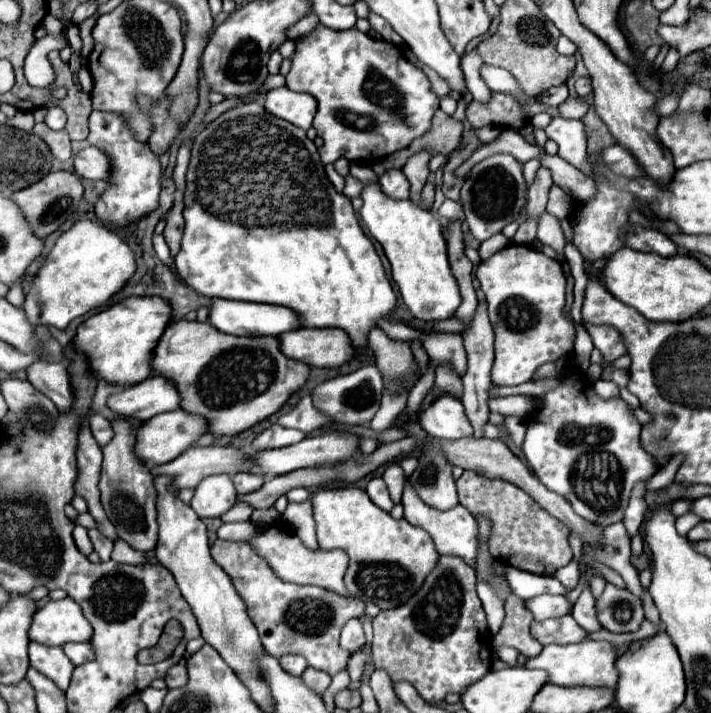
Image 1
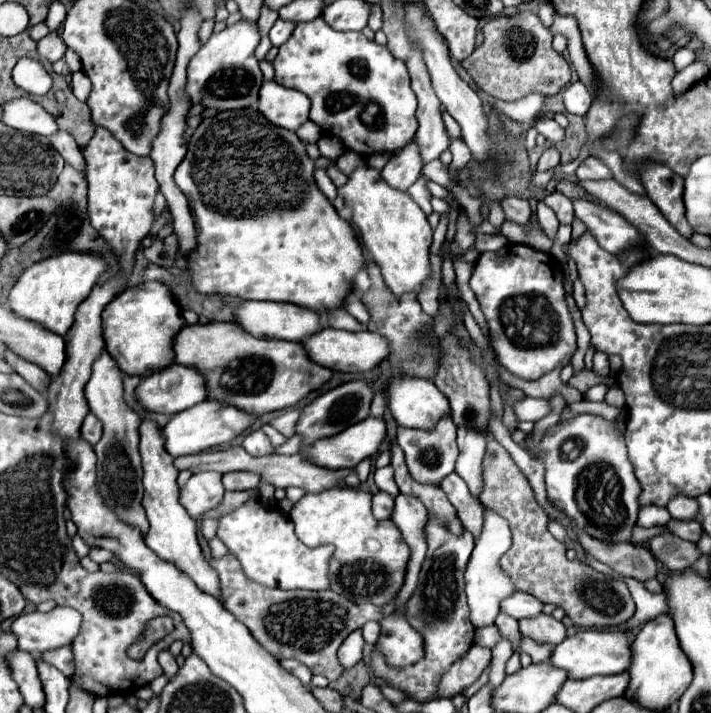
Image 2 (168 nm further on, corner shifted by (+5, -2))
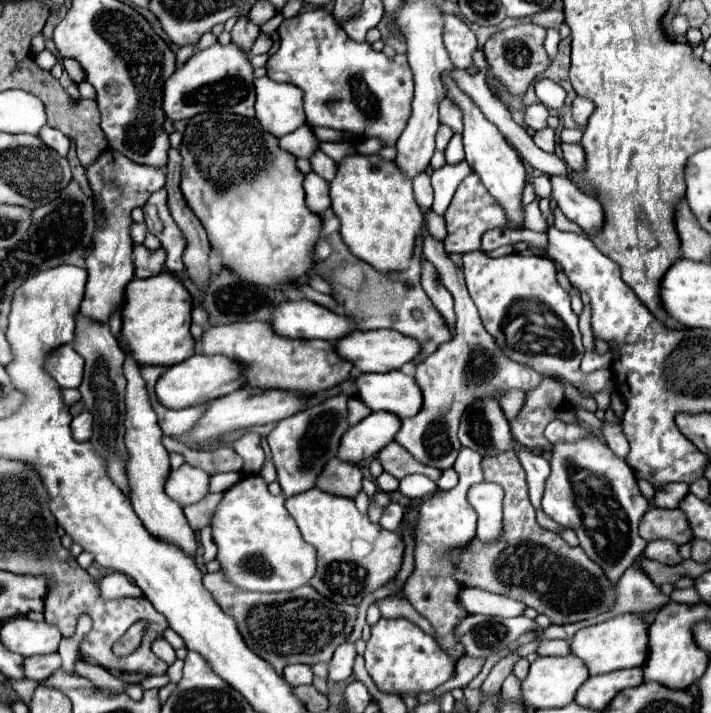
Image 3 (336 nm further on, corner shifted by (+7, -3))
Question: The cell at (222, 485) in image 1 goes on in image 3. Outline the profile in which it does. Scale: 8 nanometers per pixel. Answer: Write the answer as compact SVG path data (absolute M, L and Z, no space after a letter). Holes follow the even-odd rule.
M183 463L177 471L171 471L165 483L165 493L181 507L187 507L199 503L209 493L209 479L211 477L205 475L205 471Z

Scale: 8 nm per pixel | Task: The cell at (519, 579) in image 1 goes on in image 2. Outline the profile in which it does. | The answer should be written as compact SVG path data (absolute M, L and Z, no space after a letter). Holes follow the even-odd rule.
M487 510L483 514L483 530L479 538L475 540L475 550L467 562L465 568L465 594L471 608L471 622L475 628L491 626L495 622L495 616L499 614L499 600L513 594L515 586L509 580L509 576L499 568L501 553L505 553L512 544L512 533L505 518L501 518L497 512Z

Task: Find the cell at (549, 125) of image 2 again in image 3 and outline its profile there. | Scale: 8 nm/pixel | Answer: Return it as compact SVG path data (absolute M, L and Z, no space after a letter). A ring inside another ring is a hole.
M537 103L537 105L531 105L527 111L525 111L525 123L531 127L531 129L545 129L547 127L547 117L549 117L549 111L545 105Z

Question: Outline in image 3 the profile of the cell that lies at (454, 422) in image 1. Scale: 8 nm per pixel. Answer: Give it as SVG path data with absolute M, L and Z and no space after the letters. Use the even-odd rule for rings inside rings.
M399 369L389 373L361 373L357 393L373 411L387 411L399 419L409 419L423 407L423 395L415 377Z

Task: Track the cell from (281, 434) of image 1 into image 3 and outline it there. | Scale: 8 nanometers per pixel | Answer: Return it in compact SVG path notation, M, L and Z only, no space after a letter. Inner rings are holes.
M253 431L241 435L237 441L233 441L233 449L243 457L245 461L245 473L259 473L265 453L261 449L261 437Z

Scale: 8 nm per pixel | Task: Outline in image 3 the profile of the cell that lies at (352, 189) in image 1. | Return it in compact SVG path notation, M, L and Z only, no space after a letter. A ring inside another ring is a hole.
M315 151L315 155L309 159L311 161L311 167L313 167L313 171L317 173L317 175L321 175L325 181L331 181L333 177L335 177L335 167L337 167L337 163L331 159L331 157L327 157L323 151Z

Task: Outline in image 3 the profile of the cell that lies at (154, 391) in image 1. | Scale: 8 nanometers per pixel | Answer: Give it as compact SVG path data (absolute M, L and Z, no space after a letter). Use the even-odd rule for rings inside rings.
M195 353L193 357L173 365L173 367L167 367L163 371L163 375L159 377L159 381L155 385L155 395L157 395L159 403L167 409L185 409L185 407L203 405L215 397L233 393L241 385L243 385L243 375L241 375L241 367L235 361L225 359L223 355L209 357L209 355Z

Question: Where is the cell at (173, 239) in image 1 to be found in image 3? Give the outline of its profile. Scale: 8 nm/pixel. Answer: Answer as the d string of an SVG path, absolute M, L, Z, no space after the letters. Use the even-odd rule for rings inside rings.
M145 245L133 247L133 261L135 261L135 277L145 279L165 271L165 249L151 251Z

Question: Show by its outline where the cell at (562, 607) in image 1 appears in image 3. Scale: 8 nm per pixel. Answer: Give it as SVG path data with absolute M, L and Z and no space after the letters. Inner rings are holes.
M463 587L459 593L459 603L471 615L479 613L479 615L491 615L491 617L519 617L527 609L527 605L517 603L517 599L481 591L477 587Z

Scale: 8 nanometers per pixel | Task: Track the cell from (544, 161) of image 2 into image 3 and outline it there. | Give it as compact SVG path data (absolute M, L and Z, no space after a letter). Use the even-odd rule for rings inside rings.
M547 127L545 131L537 131L533 141L537 143L539 149L547 151L547 153L553 153L555 151L555 131L551 127Z

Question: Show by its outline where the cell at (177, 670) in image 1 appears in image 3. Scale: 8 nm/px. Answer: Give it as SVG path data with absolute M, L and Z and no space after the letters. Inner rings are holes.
M157 639L155 643L153 643L153 653L161 659L161 661L165 661L167 665L171 665L177 657L175 657L175 649L165 641L165 639Z

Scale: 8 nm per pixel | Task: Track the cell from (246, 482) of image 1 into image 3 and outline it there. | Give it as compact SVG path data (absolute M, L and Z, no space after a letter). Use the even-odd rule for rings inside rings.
M219 473L219 475L213 475L211 477L211 483L209 483L209 489L213 491L213 493L217 493L217 491L227 491L229 487L233 487L235 483L239 483L243 479L243 473Z

